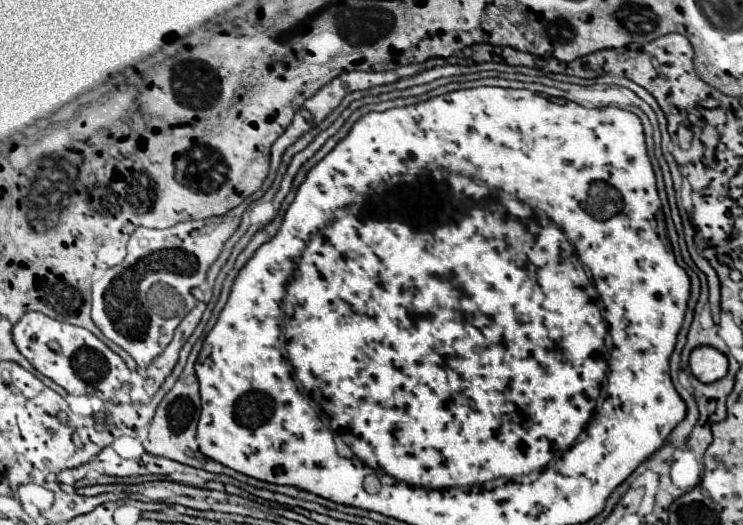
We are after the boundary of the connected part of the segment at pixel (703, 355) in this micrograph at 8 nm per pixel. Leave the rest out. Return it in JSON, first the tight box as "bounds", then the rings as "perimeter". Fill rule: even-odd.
{"bounds":[689,347,727,383],"perimeter":[[[697,347],[689,357],[689,373],[701,383],[713,383],[727,375],[727,357],[713,347]]]}

